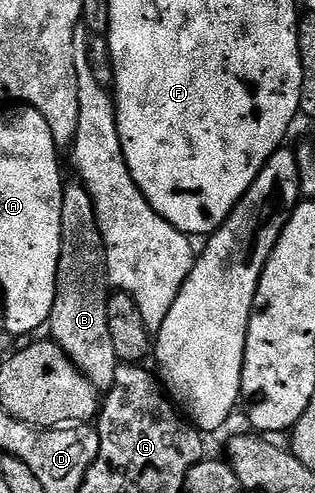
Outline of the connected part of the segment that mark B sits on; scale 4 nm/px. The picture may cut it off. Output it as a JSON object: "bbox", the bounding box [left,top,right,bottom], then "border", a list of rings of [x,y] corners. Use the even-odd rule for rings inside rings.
{"bbox":[47,182,119,393],"border":[[[66,182],[55,305],[51,305],[47,332],[48,338],[57,343],[63,353],[67,353],[69,360],[101,393],[111,389],[115,369],[119,366],[115,345],[111,341],[111,329],[107,325],[110,294],[111,284],[105,269],[105,242],[99,229],[95,205],[82,183]]]}

